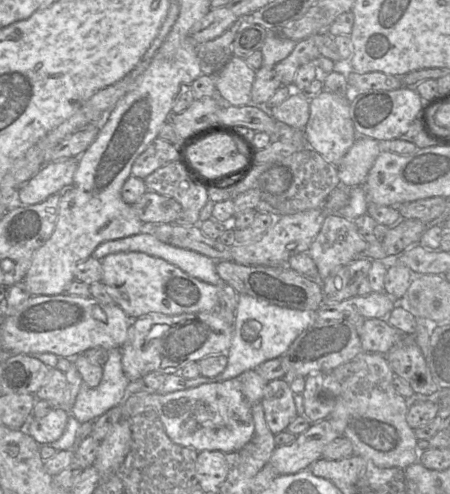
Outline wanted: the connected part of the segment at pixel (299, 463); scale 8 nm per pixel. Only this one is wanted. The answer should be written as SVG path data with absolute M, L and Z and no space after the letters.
M327 419L312 424L307 431L298 435L296 440L273 451L269 464L278 475L296 474L308 470L313 463L322 458L326 445L340 435Z

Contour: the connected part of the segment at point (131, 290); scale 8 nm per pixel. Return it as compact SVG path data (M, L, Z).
M116 252L104 257L101 263L103 268L102 282L110 290L115 303L130 318L137 318L150 313L174 316L185 313L210 312L218 308L222 284L212 285L199 280L162 258L142 252Z

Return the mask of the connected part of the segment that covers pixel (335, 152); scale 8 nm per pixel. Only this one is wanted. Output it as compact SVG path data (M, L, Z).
M322 91L310 101L310 116L304 128L304 134L307 146L321 154L337 168L358 137L350 115L349 99Z

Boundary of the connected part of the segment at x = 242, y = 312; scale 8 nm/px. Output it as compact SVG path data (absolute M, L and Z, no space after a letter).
M240 294L235 312L234 333L230 348L226 353L228 363L225 370L213 378L200 376L195 379L185 379L180 375L166 375L165 381L157 393L168 394L203 384L224 382L238 377L246 371L254 370L266 361L281 358L292 342L313 324L316 314L315 311L284 308L246 294Z

